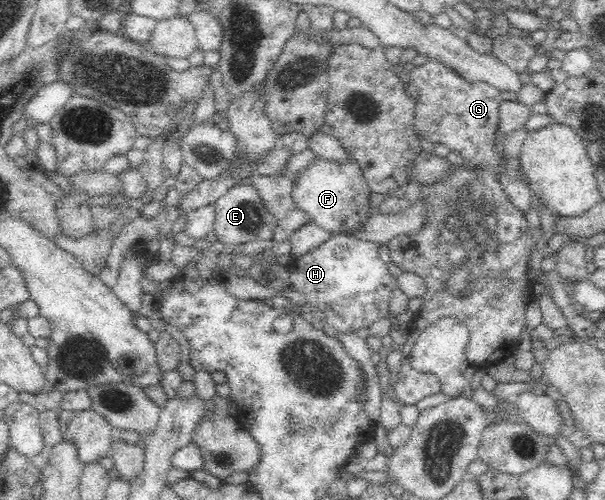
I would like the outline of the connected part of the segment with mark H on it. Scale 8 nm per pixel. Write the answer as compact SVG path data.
M331 235L313 251L294 258L287 265L293 288L307 297L308 308L316 308L324 314L322 330L327 336L338 337L341 332L353 333L367 328L379 318L389 317L390 298L398 286L387 270L373 242L351 235Z

